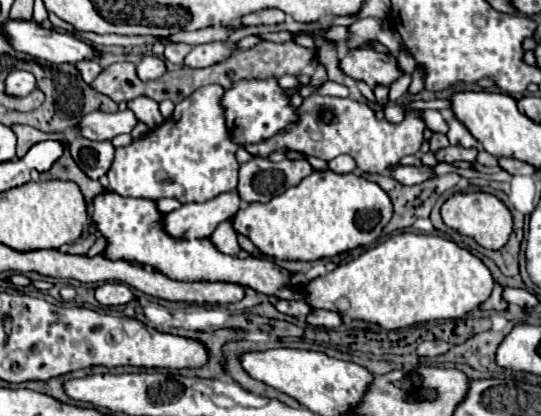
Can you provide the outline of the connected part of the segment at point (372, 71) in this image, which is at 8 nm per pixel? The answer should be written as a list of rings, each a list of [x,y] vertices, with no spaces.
[[[350,49],[340,59],[340,67],[346,75],[366,81],[370,87],[390,85],[404,75],[394,53],[378,53],[374,49]]]

